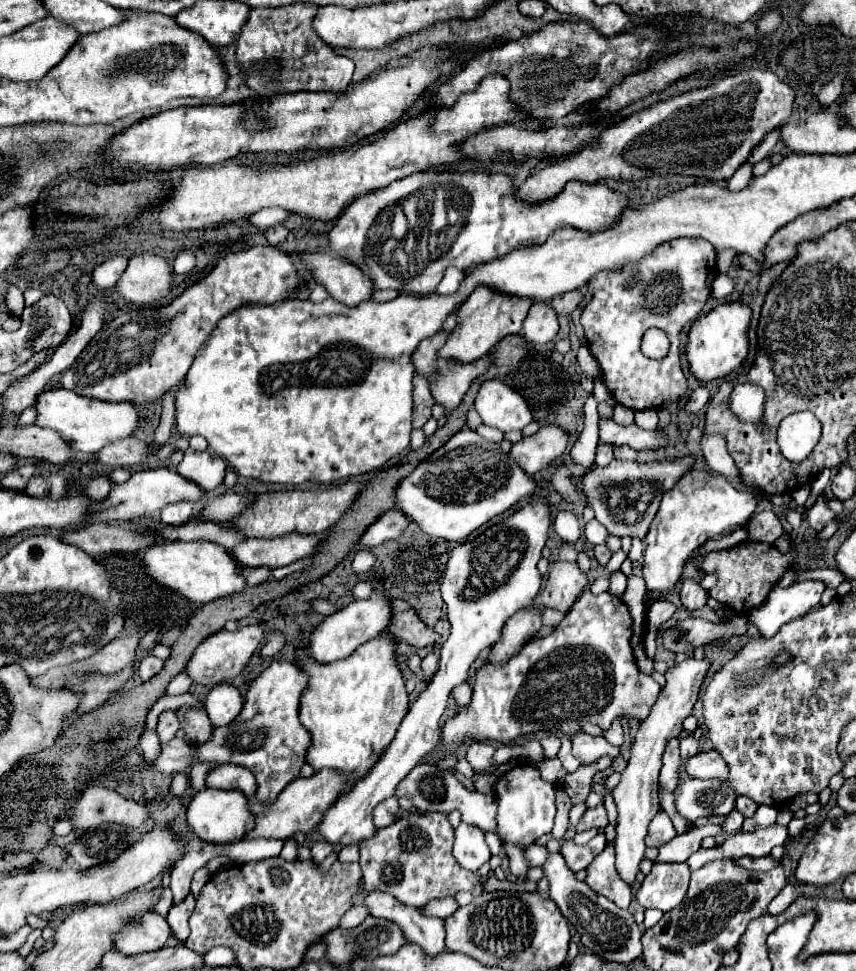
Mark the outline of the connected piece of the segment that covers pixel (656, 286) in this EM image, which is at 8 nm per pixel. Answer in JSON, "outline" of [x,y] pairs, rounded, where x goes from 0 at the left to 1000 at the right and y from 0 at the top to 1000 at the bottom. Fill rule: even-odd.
{"outline":[[[807,244],[786,246],[768,252],[768,256],[763,256],[763,261],[751,265],[744,273],[732,273],[728,275],[725,281],[700,281],[686,291],[690,308],[679,322],[679,335],[683,341],[683,349],[688,353],[688,361],[693,364],[693,368],[702,378],[704,394],[709,396],[714,409],[723,417],[739,423],[770,421],[789,413],[800,413],[805,409],[807,401],[803,396],[803,388],[798,386],[796,372],[793,372],[793,351],[796,351],[793,345],[798,337],[814,326],[814,322],[821,318],[821,314],[831,304],[831,291],[838,285],[835,269],[838,269],[838,261],[828,252],[828,248],[807,246]],[[758,337],[775,339],[784,349],[784,361],[772,372],[756,370],[749,364],[749,347]]]}

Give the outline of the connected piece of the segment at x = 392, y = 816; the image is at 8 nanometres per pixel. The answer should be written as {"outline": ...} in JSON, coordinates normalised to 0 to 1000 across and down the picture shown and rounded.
{"outline":[[[461,821],[445,825],[436,835],[436,848],[440,854],[447,854],[447,852],[461,848],[464,843],[466,843],[466,827],[461,825]]]}

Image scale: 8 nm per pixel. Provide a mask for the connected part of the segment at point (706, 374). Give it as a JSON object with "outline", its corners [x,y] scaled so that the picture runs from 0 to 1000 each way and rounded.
{"outline":[[[863,310],[842,312],[828,324],[814,329],[805,339],[805,353],[803,353],[803,372],[807,384],[826,394],[833,390],[845,390],[859,380],[868,376],[875,364],[875,331],[877,331],[877,316]]]}

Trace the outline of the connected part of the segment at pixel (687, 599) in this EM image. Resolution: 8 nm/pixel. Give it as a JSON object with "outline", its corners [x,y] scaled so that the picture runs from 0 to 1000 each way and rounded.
{"outline":[[[800,596],[796,602],[796,621],[803,629],[812,629],[812,627],[821,627],[826,623],[828,611],[817,602],[817,598],[812,596]]]}

